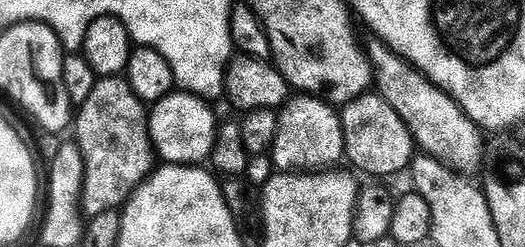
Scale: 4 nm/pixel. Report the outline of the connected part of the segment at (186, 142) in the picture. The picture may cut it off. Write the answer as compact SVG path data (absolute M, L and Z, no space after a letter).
M173 90L169 96L151 105L148 132L152 136L155 155L172 166L203 165L211 157L216 141L218 119L212 108L211 103L183 90Z

